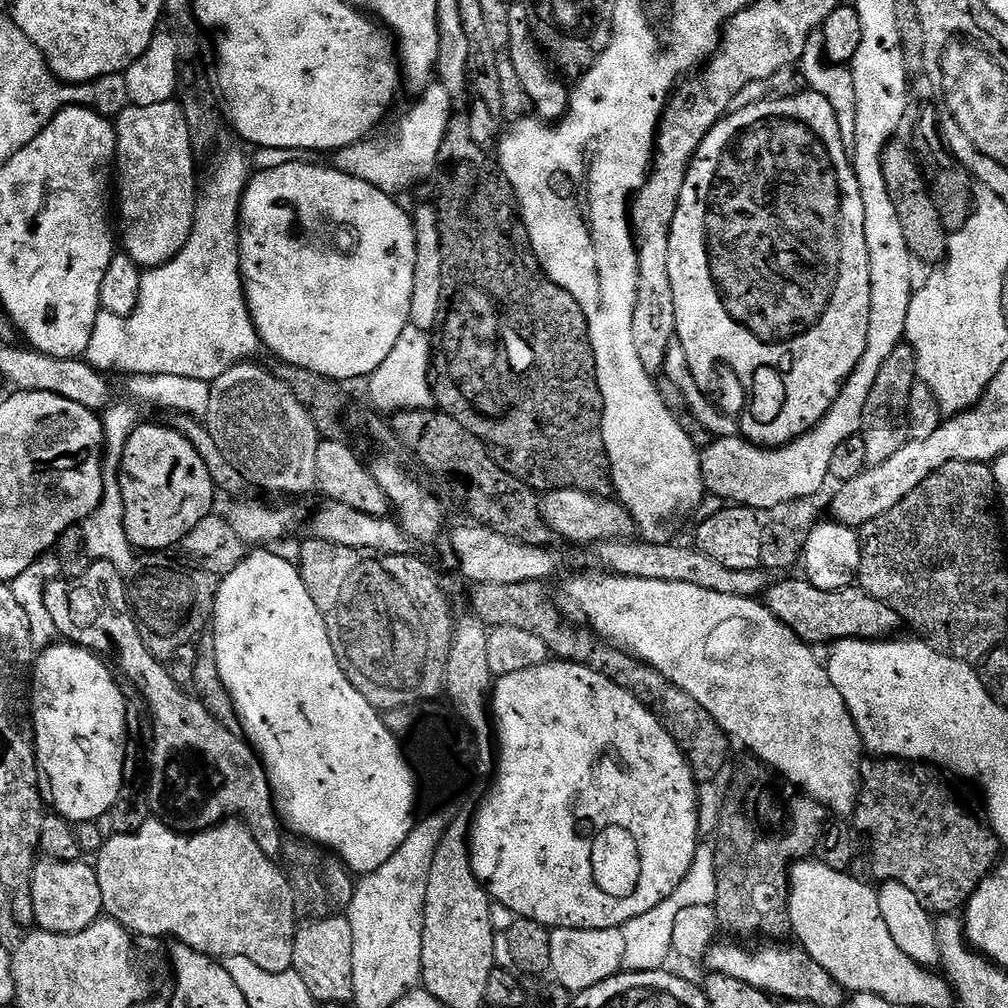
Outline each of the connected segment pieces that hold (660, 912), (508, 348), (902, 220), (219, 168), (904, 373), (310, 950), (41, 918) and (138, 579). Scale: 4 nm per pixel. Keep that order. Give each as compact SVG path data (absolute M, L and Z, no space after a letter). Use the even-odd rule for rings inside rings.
M697 847L694 862L684 881L674 890L674 894L665 896L661 904L654 906L654 910L650 910L623 925L622 931L628 947L627 967L633 972L654 972L663 969L667 965L664 963L667 962L668 956L673 955L674 922L678 919L678 913L681 910L686 910L686 906L715 905L717 890L715 847Z
M467 110L453 111L449 118L452 124L452 132L445 130L448 144L442 142L444 152L438 150L437 162L440 166L448 164L448 177L440 184L440 241L444 247L444 261L442 262L442 286L445 293L450 297L450 303L446 308L446 315L442 320L444 328L444 360L448 363L448 372L456 384L444 384L435 389L434 404L439 411L445 412L450 418L462 422L470 434L474 434L488 448L489 454L506 474L518 478L529 490L535 490L543 494L554 490L582 490L591 496L607 497L613 491L612 467L608 461L608 451L604 445L602 434L602 418L604 417L604 403L596 377L596 359L588 333L588 323L584 317L582 306L573 299L572 295L562 286L555 284L547 274L544 267L538 262L534 246L530 242L530 234L524 225L524 219L520 217L520 210L516 202L516 195L510 186L510 182L504 176L504 171L495 161L490 162L489 153L470 138L470 114ZM482 184L486 188L476 190L473 193L468 188L476 188Z
M893 139L884 148L882 174L886 181L886 190L893 199L893 205L898 213L899 226L905 235L907 248L917 261L924 261L929 266L936 266L946 259L949 233L942 226L937 207L934 206L931 189L926 176L923 176L911 150L900 139Z
M228 148L212 164L212 169L208 172L208 181L203 181L198 192L196 201L196 221L192 227L190 238L186 246L170 262L166 262L157 268L149 268L141 275L140 293L138 294L138 304L136 309L128 316L110 314L101 310L98 318L94 322L94 334L90 334L90 346L86 353L86 359L93 368L98 369L102 374L108 372L124 372L125 377L141 376L142 374L178 374L182 378L198 378L209 382L217 380L226 370L230 370L235 364L247 361L256 351L261 351L260 336L256 333L256 327L252 321L251 314L248 313L248 299L244 297L244 282L240 279L240 233L238 225L240 223L240 202L244 199L244 189L247 188L250 179L248 172L248 160L236 148Z
M902 342L896 347L894 354L886 358L878 379L874 381L874 387L866 397L866 406L862 406L862 422L858 435L862 442L866 442L869 465L881 464L888 458L894 458L894 454L898 454L898 450L902 450L902 446L908 443L908 403L910 390L917 383L916 355L912 353L909 344Z
M347 915L312 918L309 924L301 923L294 938L292 968L306 982L306 990L317 1002L324 1000L352 1000L352 959L354 934Z
M40 858L32 872L32 901L36 915L35 927L46 932L74 934L101 919L104 912L102 890L98 887L96 869L80 860Z
M144 554L126 580L128 606L142 642L161 662L191 645L211 625L221 577L200 562L183 564L172 554Z

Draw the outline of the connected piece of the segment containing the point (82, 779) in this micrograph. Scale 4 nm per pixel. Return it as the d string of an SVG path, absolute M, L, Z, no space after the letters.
M53 642L35 657L36 669L30 672L30 719L36 741L36 762L51 807L52 804L56 807L55 815L76 826L99 816L107 817L108 811L121 799L120 787L124 784L124 747L130 742L126 702L116 685L117 677L100 660L103 659L97 653L74 643Z

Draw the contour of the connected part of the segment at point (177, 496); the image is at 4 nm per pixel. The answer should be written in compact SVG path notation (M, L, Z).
M141 423L130 434L120 463L120 485L126 510L126 534L136 550L172 550L175 544L177 547L202 518L209 516L213 511L212 499L218 496L210 470L206 470L206 462L198 458L198 450L194 450L192 443L175 428L163 428L160 424Z

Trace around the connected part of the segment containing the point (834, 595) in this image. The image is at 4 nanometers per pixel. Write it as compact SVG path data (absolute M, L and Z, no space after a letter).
M807 578L780 580L767 589L766 606L797 638L809 646L831 645L837 640L883 640L891 637L896 624L901 623L898 613L878 602L859 587L842 590L818 590Z

